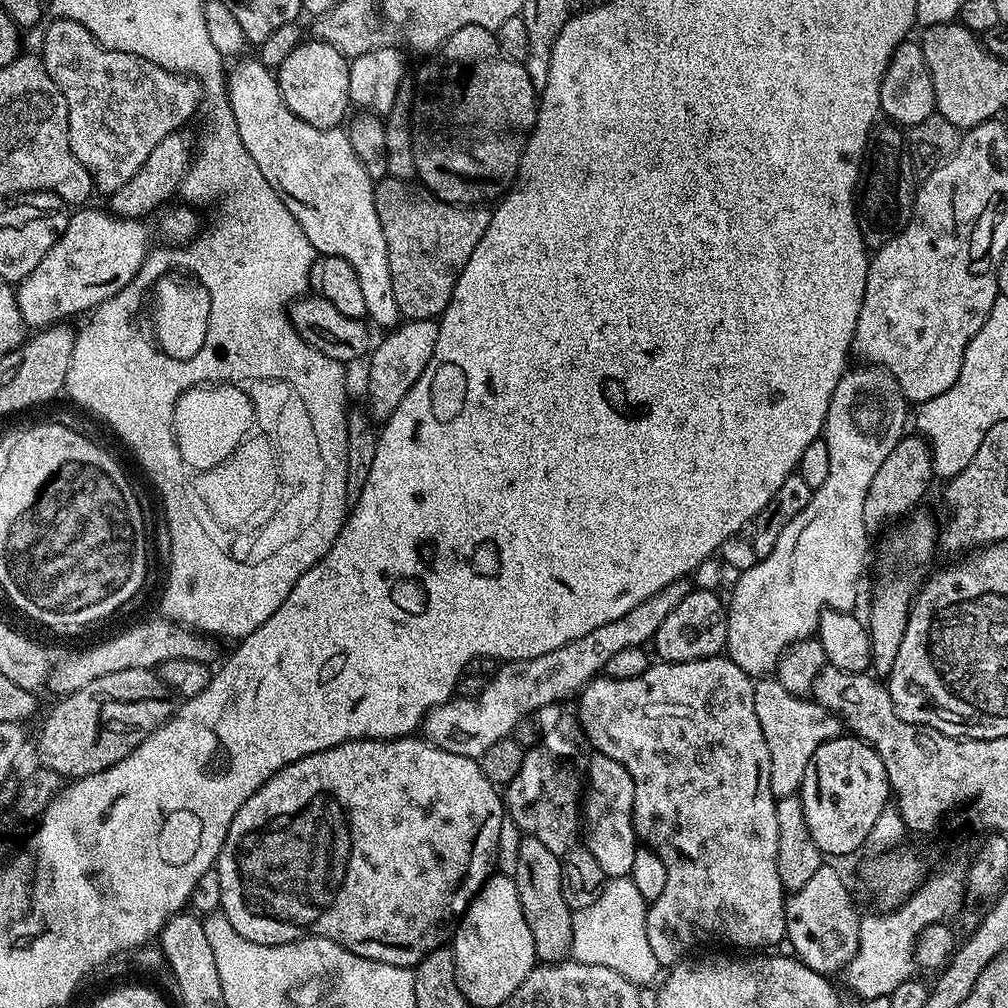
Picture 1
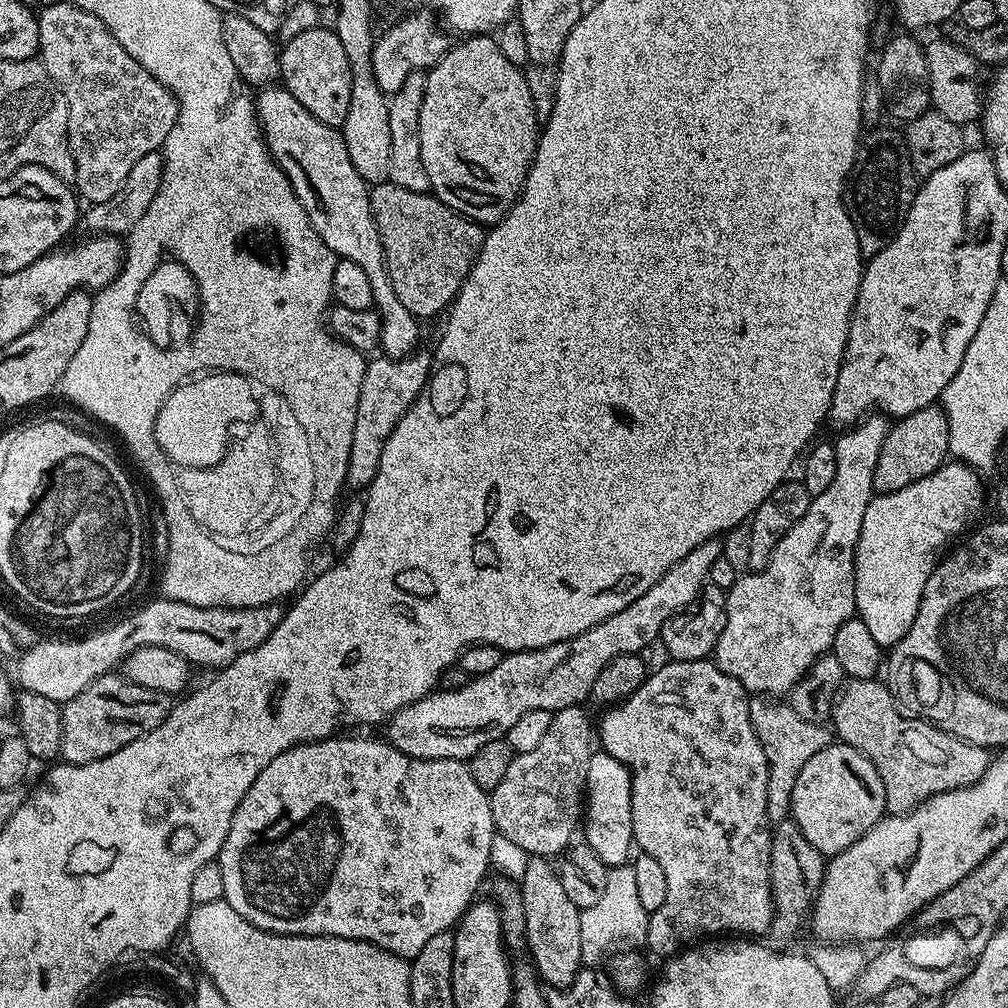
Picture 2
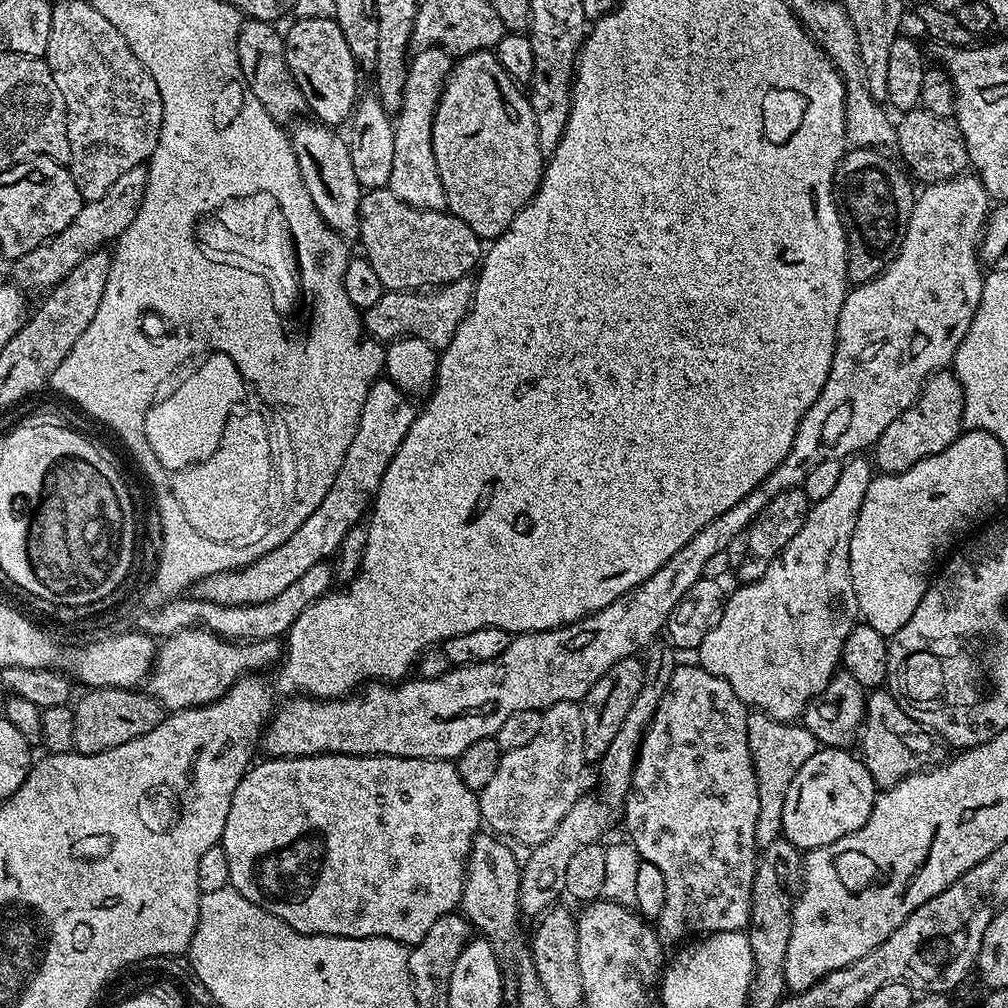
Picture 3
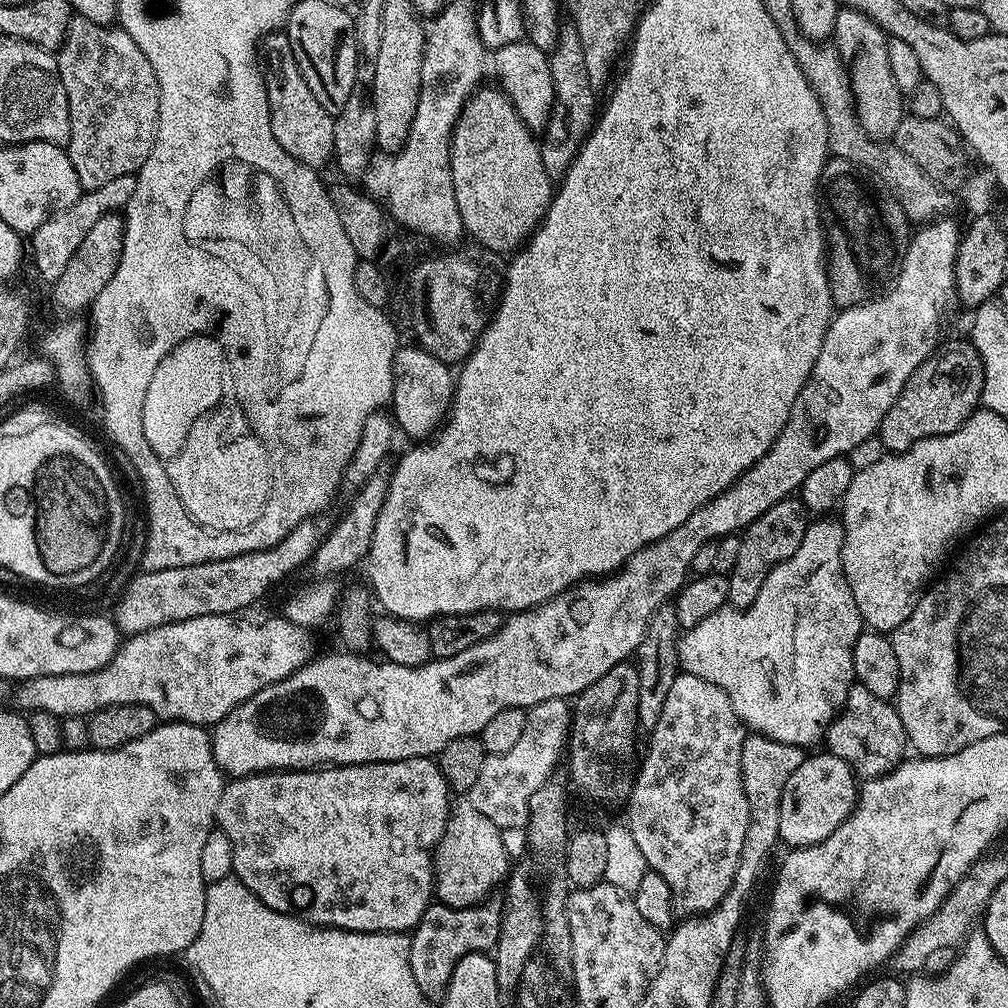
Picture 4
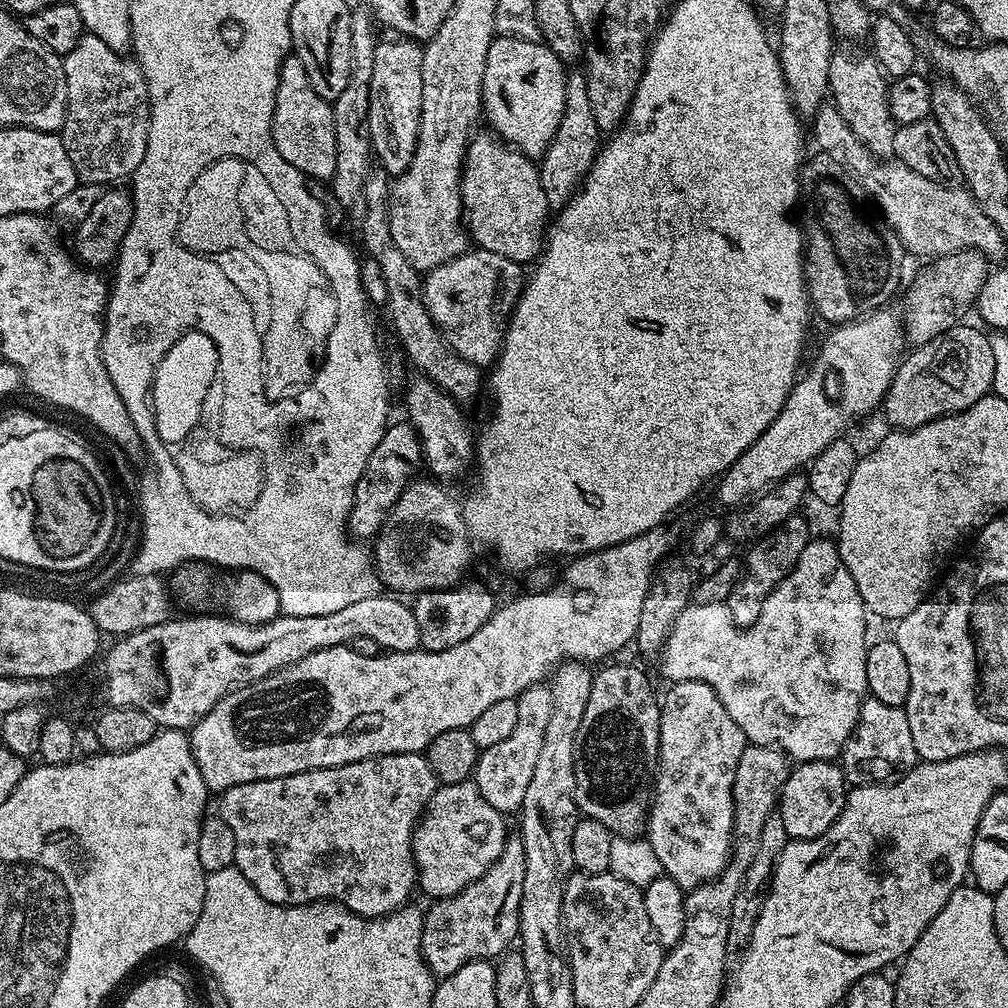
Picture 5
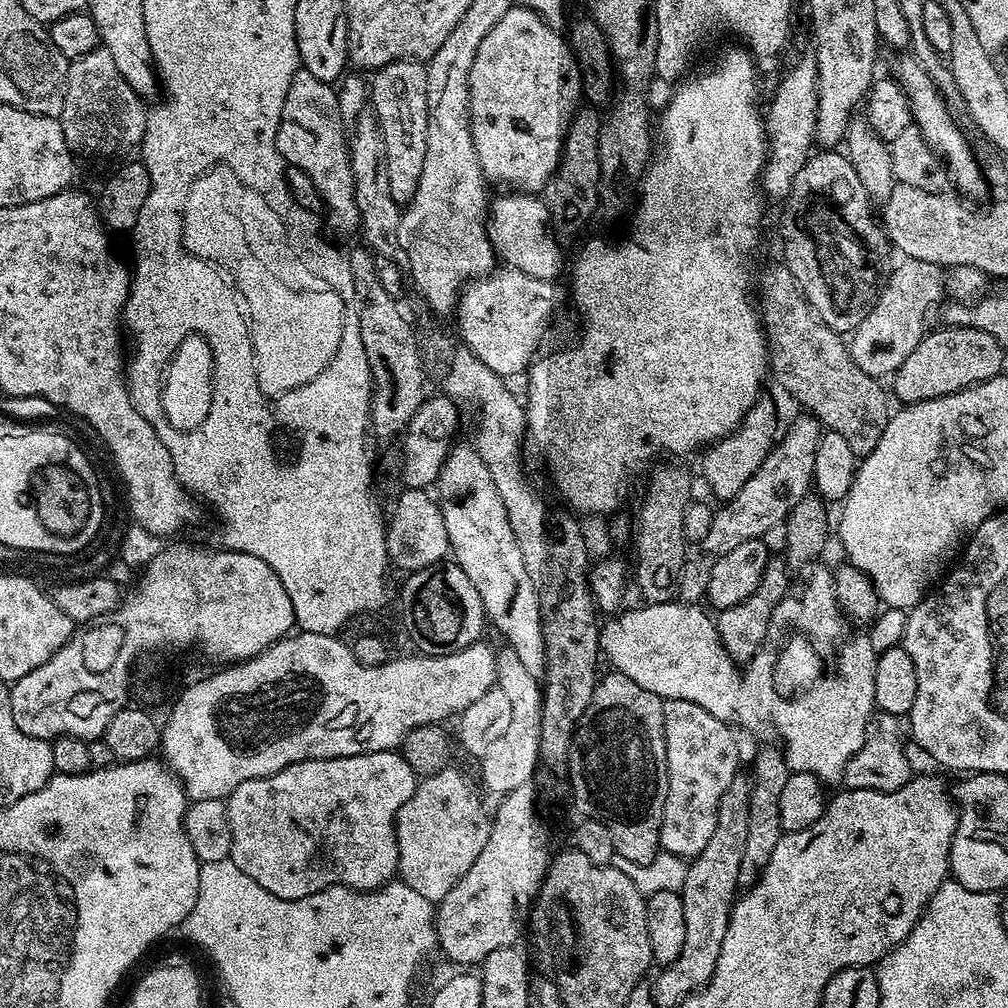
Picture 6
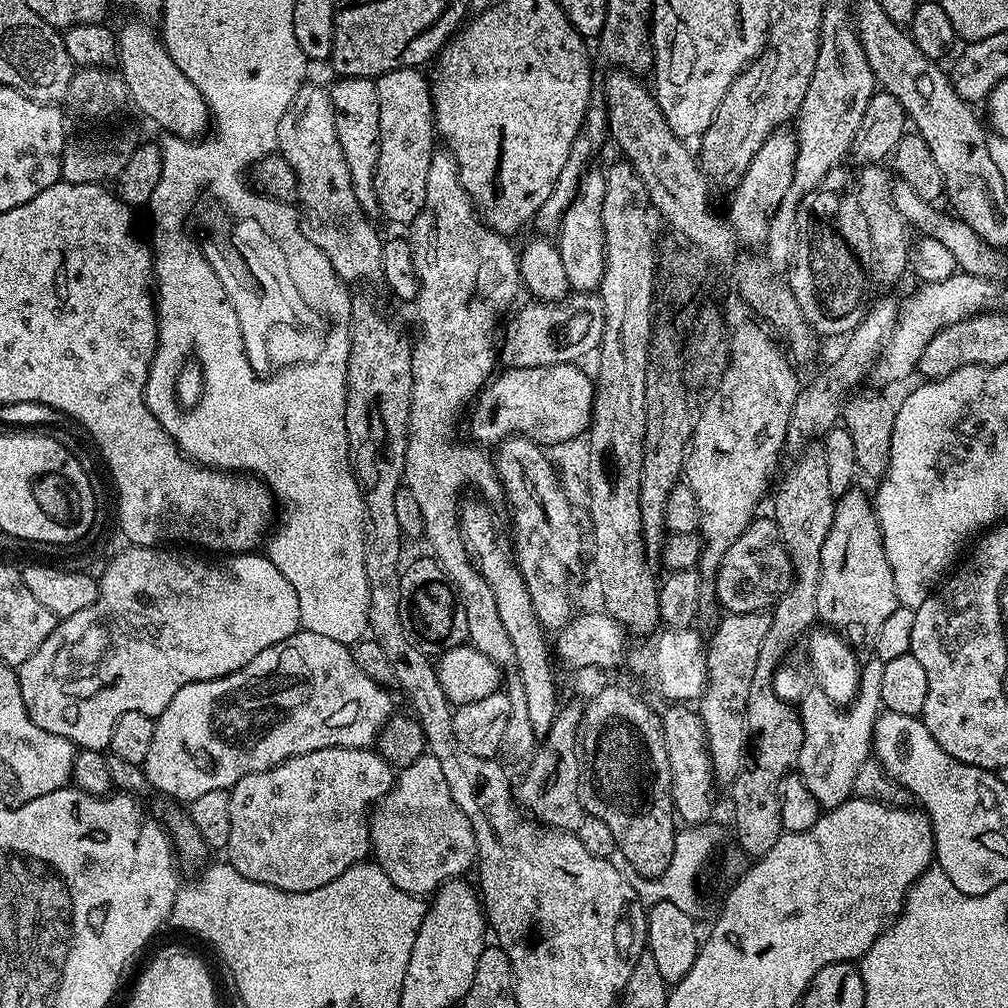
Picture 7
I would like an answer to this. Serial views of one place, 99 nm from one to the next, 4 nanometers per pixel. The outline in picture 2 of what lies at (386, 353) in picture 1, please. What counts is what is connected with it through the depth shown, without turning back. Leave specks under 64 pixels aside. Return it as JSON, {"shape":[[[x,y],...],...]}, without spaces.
{"shape":[[[417,350],[397,360],[383,354],[377,357],[365,363],[362,390],[358,394],[358,418],[354,418],[354,442],[350,442],[350,462],[346,470],[346,484],[352,490],[367,489],[376,477],[382,450],[386,450],[394,426],[400,424],[402,414],[410,410],[418,394],[424,391],[432,370],[431,351]]]}

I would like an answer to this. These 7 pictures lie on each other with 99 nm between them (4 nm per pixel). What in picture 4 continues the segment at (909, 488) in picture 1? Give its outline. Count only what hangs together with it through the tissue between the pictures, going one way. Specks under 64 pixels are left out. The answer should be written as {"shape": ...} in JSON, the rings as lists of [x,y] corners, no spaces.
{"shape":[[[967,339],[947,340],[910,374],[906,386],[902,386],[902,394],[898,394],[894,406],[886,410],[878,436],[884,439],[889,453],[905,452],[922,438],[950,434],[977,411],[982,400],[984,363]]]}

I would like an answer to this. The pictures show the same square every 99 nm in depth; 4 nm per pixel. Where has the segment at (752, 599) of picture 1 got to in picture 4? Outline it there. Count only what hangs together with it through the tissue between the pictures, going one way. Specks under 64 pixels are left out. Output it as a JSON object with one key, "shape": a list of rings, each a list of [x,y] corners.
{"shape":[[[816,518],[809,523],[804,530],[802,542],[798,542],[798,550],[790,554],[762,582],[762,590],[758,590],[758,598],[748,608],[735,609],[731,606],[719,608],[717,612],[704,616],[696,621],[691,628],[687,629],[681,635],[680,643],[676,646],[676,658],[680,672],[689,672],[722,690],[726,698],[730,698],[730,706],[738,714],[738,718],[745,726],[745,729],[751,730],[755,735],[774,738],[778,742],[792,744],[795,748],[805,750],[811,749],[811,744],[816,744],[825,739],[828,726],[836,718],[836,713],[844,706],[844,699],[847,698],[849,690],[854,683],[854,662],[852,661],[852,651],[854,642],[859,638],[862,631],[862,621],[860,611],[854,602],[854,594],[846,582],[846,574],[842,566],[842,546],[844,545],[844,526],[839,519],[828,520],[832,518]]]}

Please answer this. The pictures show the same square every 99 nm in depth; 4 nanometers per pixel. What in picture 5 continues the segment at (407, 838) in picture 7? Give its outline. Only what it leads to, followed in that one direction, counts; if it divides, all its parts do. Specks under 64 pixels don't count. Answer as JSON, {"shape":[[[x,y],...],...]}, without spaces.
{"shape":[[[475,783],[440,784],[433,792],[428,804],[420,815],[420,821],[412,832],[412,857],[416,863],[416,879],[419,891],[424,891],[431,898],[443,898],[458,894],[466,886],[470,886],[492,863],[498,859],[504,849],[504,841],[509,839],[510,832],[504,829],[505,817],[494,806],[490,806]]]}

